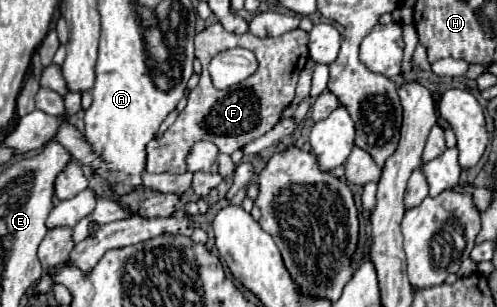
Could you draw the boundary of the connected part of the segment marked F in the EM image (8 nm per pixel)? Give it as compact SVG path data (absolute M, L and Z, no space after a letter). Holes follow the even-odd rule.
M212 23L196 35L196 59L202 63L200 83L188 95L188 105L182 113L178 113L172 127L160 139L150 141L146 161L146 171L150 173L184 173L184 159L190 147L200 139L212 141L220 149L220 153L232 155L236 149L242 149L250 141L268 133L280 121L282 111L294 99L294 77L300 69L304 69L308 61L308 33L302 29L294 29L276 39L260 39L252 33L230 35L220 23ZM232 47L250 49L258 59L258 71L250 79L240 83L234 91L218 91L210 83L208 63L216 53Z

